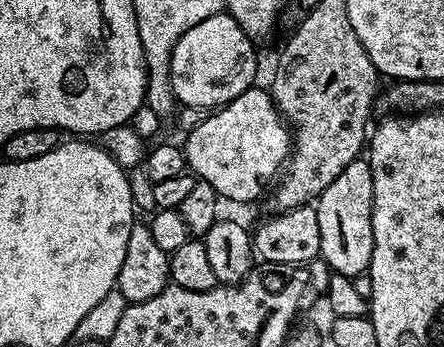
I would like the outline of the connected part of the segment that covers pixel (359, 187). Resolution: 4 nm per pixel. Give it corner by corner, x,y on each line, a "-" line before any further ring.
360,156
324,188
314,203
317,225
321,228
322,261
327,261
328,271
346,278
356,278
371,269
373,256
373,172
371,163

